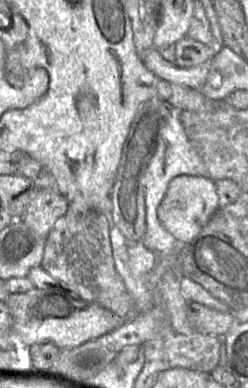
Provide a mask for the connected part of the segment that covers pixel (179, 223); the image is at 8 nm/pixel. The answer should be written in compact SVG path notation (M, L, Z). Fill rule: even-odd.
M179 175L171 180L157 208L157 217L179 243L188 244L219 208L215 181L205 176Z

